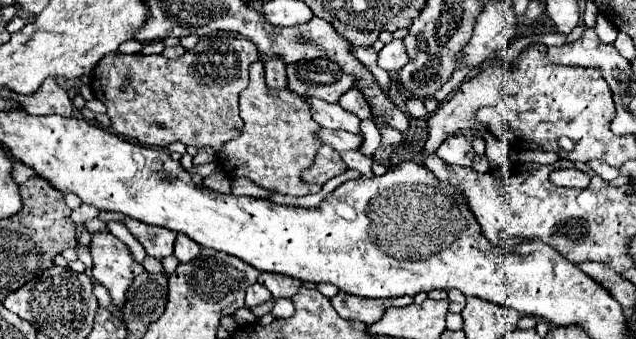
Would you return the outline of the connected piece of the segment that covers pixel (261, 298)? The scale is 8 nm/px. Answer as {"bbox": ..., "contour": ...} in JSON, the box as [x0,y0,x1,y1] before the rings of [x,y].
{"bbox":[245,283,271,307],"contour":[[[255,283],[255,285],[251,285],[251,287],[249,287],[249,291],[247,291],[245,305],[247,305],[247,307],[255,307],[255,305],[265,303],[267,299],[271,299],[271,293],[269,293],[269,291],[267,291],[263,285]]]}

